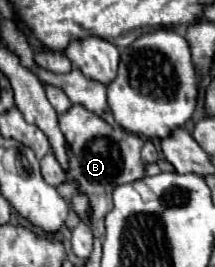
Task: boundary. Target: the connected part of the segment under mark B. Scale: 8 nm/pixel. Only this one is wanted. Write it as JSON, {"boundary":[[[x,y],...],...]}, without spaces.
{"boundary":[[[71,106],[63,116],[59,116],[59,126],[67,138],[67,146],[71,152],[71,178],[87,196],[91,196],[93,218],[89,226],[97,238],[105,236],[103,218],[111,210],[111,192],[115,186],[135,182],[145,176],[145,162],[141,160],[143,140],[137,134],[131,134],[119,126],[107,124],[101,116],[85,110],[83,106]]]}

